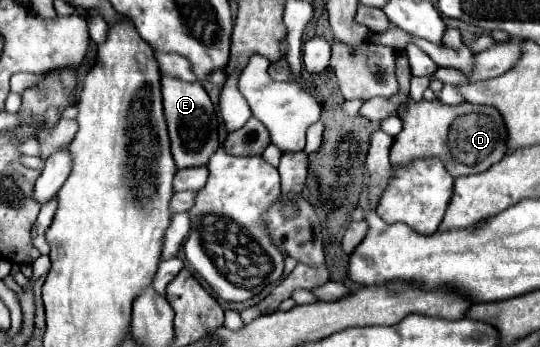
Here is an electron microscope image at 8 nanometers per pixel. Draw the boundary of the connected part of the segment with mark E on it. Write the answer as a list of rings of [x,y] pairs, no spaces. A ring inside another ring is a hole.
[[[161,72],[161,94],[163,94],[163,110],[171,138],[171,154],[179,168],[187,166],[203,166],[209,162],[209,156],[215,152],[217,142],[217,118],[213,104],[203,90],[201,82],[183,82],[169,74]]]

